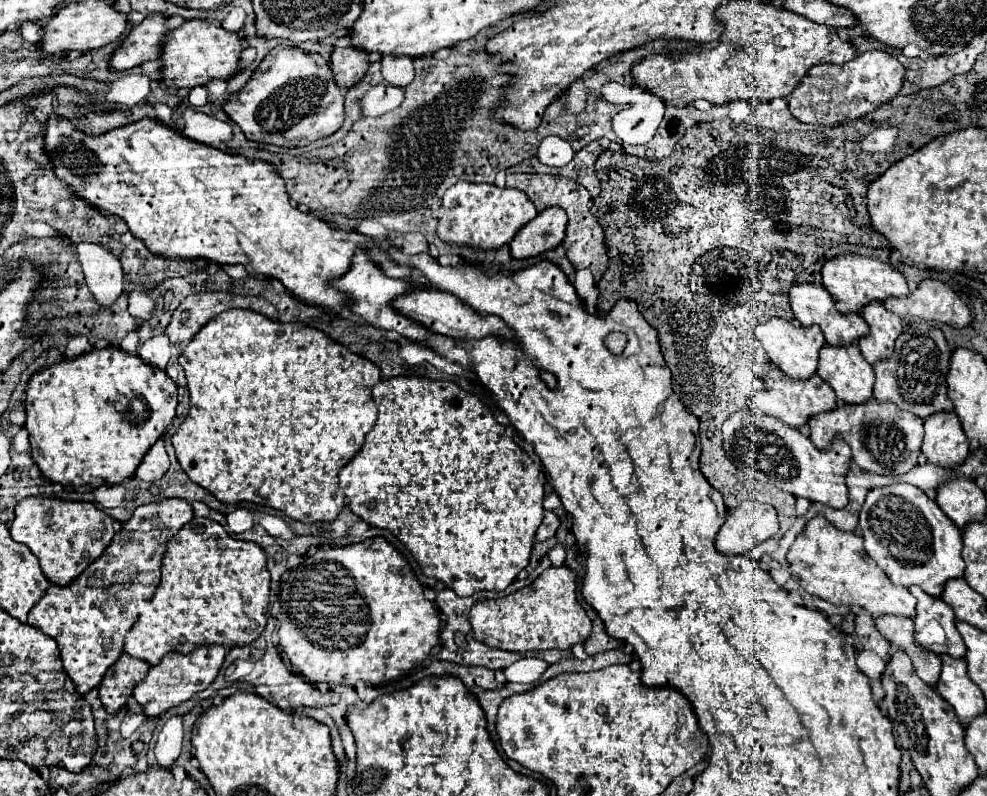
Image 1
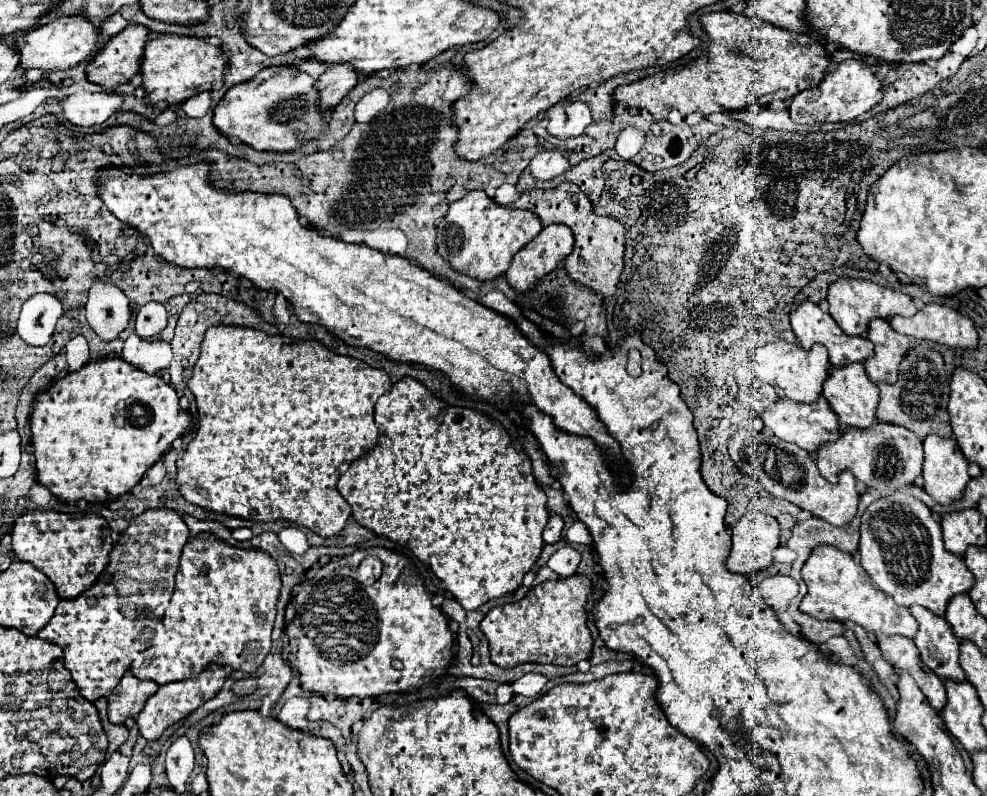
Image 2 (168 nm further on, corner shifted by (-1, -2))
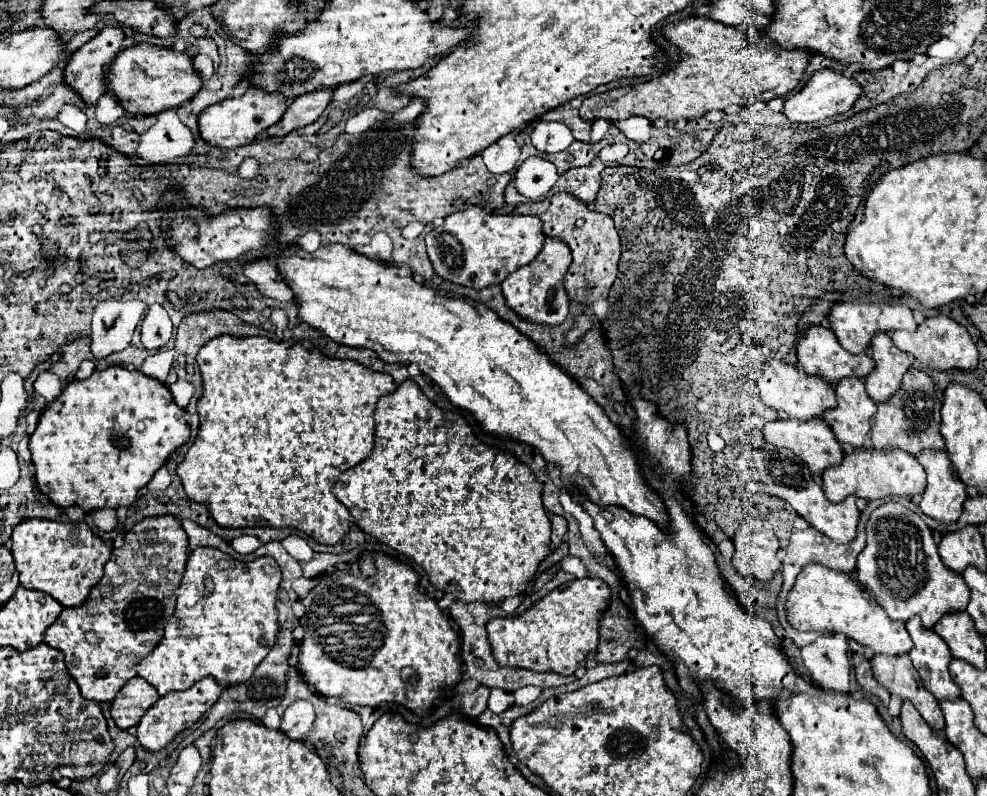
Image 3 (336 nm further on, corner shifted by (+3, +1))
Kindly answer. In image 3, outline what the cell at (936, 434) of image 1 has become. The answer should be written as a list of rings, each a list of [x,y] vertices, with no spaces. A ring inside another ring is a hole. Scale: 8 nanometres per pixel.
[[[923,450],[917,460],[927,472],[927,486],[919,502],[921,512],[941,522],[955,522],[967,500],[967,486],[959,480],[947,452]]]

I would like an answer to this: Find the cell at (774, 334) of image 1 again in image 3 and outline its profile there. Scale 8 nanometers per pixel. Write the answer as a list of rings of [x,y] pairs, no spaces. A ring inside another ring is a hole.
[[[769,358],[763,362],[761,366],[761,378],[757,380],[757,388],[759,388],[759,396],[761,400],[775,408],[777,412],[797,418],[797,420],[811,420],[821,416],[827,408],[833,408],[835,402],[835,392],[833,386],[823,378],[823,376],[811,376],[803,370],[799,370],[793,364],[787,364],[783,360],[777,358]]]

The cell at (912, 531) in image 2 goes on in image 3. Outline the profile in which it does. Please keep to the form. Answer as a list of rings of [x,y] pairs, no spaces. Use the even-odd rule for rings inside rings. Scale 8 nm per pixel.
[[[883,502],[871,512],[865,532],[867,544],[863,552],[857,556],[857,580],[883,606],[891,620],[909,620],[917,614],[921,616],[925,628],[933,628],[943,614],[951,610],[965,610],[969,600],[969,586],[965,584],[963,576],[959,576],[959,572],[951,572],[951,568],[945,568],[945,564],[939,558],[933,534],[917,512],[905,508],[901,502]]]

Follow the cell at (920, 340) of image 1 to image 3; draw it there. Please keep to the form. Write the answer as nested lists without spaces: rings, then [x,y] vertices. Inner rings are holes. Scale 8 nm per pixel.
[[[911,368],[903,376],[903,384],[891,396],[891,400],[877,404],[877,412],[873,416],[873,428],[871,428],[873,448],[897,446],[915,456],[925,448],[945,450],[943,436],[939,434],[939,424],[941,424],[939,408],[941,408],[941,402],[937,400],[937,386],[933,378],[925,374],[921,368]]]

